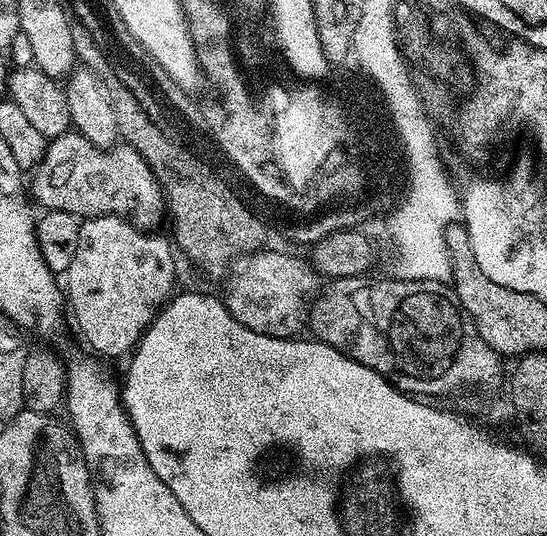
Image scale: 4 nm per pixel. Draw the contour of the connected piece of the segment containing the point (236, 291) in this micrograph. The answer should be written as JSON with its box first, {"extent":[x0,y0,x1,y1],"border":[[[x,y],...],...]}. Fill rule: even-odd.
{"extent":[224,250,320,339],"border":[[[259,250],[234,261],[228,275],[231,279],[224,302],[238,323],[272,338],[292,339],[305,330],[311,301],[320,289],[320,279],[317,273],[300,265],[298,256],[281,250]]]}

